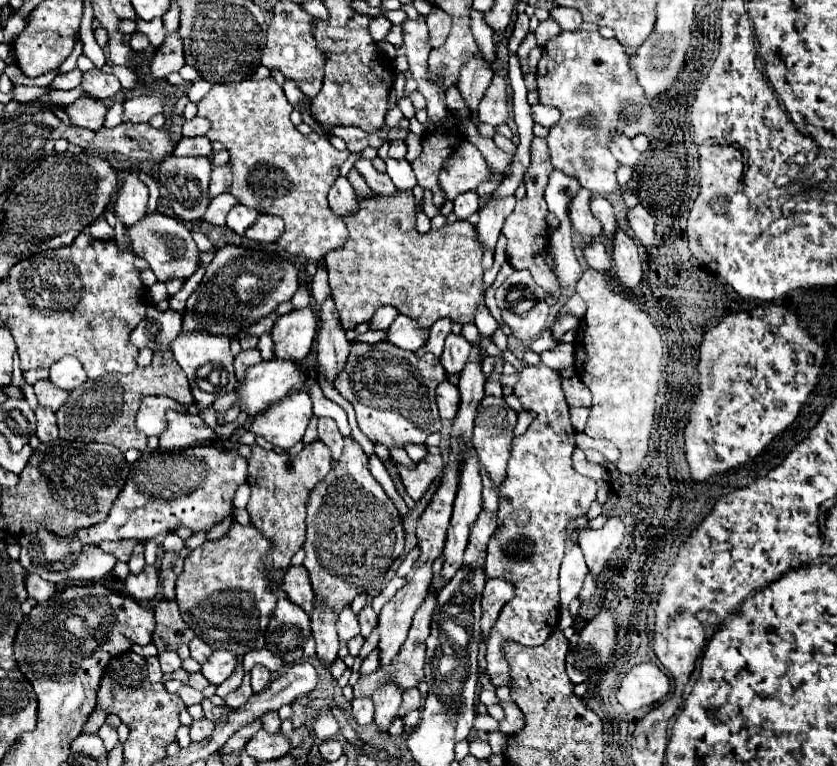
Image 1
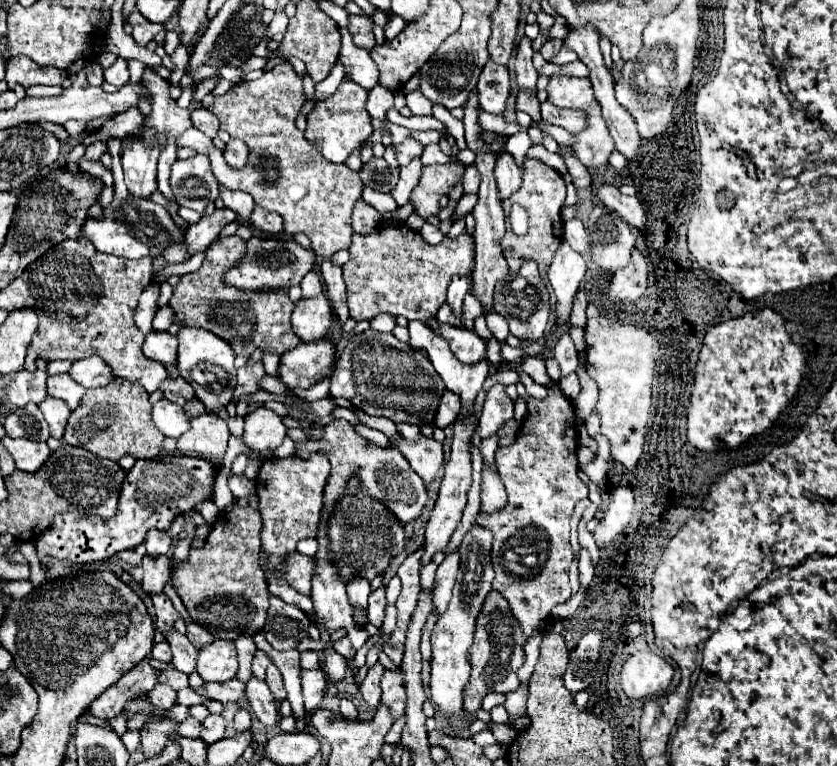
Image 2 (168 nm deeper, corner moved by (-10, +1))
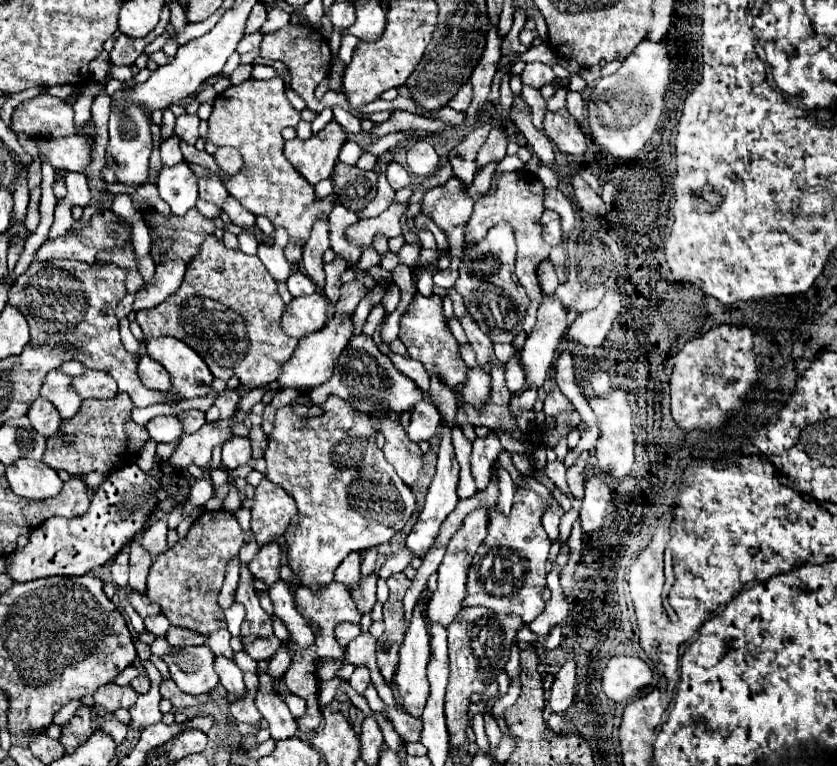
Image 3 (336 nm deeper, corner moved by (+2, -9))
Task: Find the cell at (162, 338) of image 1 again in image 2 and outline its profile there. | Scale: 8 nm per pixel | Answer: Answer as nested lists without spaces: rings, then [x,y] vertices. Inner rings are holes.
[[[151,332],[145,338],[143,354],[149,360],[161,362],[163,366],[175,366],[177,364],[177,338],[167,332]]]

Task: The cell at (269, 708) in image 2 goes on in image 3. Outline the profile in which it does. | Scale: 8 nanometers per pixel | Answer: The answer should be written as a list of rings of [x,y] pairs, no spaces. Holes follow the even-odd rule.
[[[217,656],[215,658],[215,668],[217,668],[219,680],[221,680],[219,684],[229,694],[235,694],[237,700],[247,698],[247,688],[245,688],[245,682],[243,682],[243,672],[239,670],[239,666],[233,660],[227,660],[223,656]]]

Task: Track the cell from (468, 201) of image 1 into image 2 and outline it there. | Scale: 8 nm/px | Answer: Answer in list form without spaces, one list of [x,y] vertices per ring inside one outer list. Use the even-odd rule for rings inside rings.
[[[471,164],[465,168],[463,172],[463,188],[465,188],[465,194],[469,192],[477,192],[477,186],[479,186],[479,174],[477,174],[477,168]]]

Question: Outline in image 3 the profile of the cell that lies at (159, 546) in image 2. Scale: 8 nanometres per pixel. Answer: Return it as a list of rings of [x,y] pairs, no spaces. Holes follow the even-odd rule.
[[[157,520],[151,526],[147,526],[143,530],[141,538],[141,546],[151,554],[151,556],[159,556],[161,552],[167,550],[167,522]]]

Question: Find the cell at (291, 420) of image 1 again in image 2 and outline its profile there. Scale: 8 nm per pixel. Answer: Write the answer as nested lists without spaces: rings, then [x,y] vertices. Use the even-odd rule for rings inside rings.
[[[257,408],[245,416],[243,442],[251,452],[261,454],[265,450],[275,450],[283,442],[285,430],[285,424],[275,412]]]

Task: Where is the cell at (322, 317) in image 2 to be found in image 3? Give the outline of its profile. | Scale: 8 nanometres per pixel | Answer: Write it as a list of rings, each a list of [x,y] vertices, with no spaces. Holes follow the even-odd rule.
[[[321,292],[293,298],[281,316],[281,328],[287,336],[303,338],[317,332],[329,320],[329,304]]]

